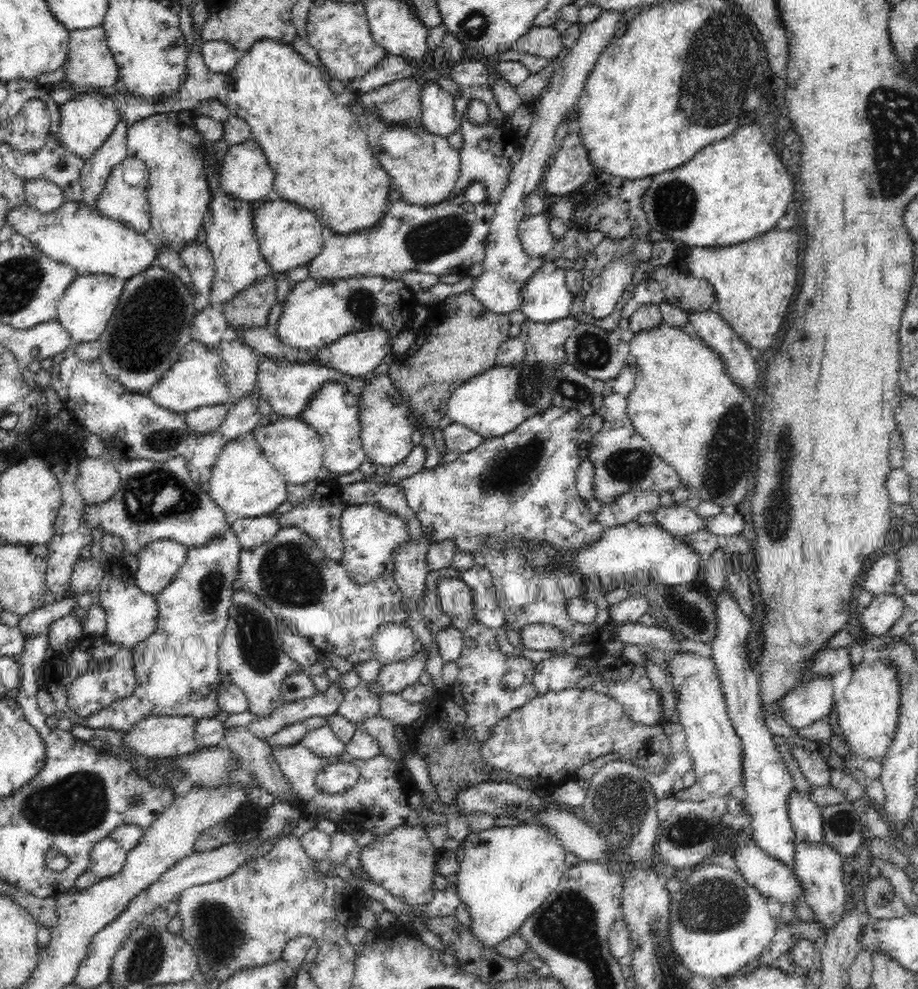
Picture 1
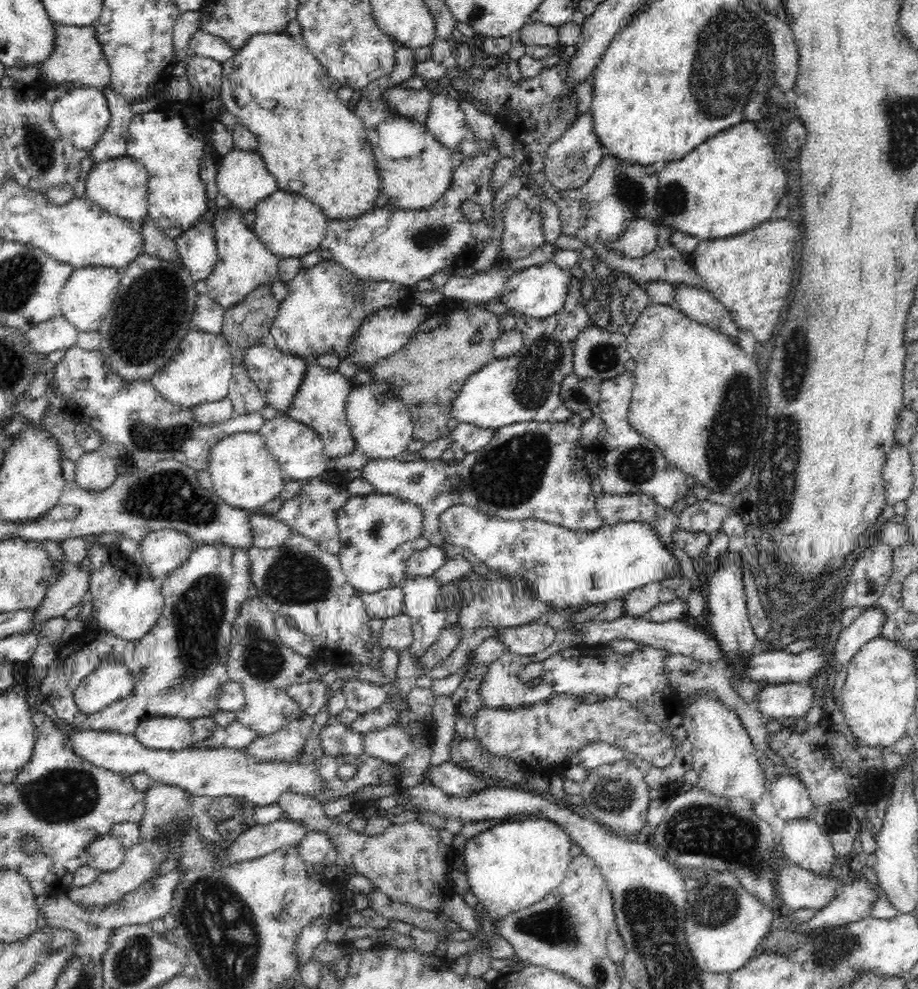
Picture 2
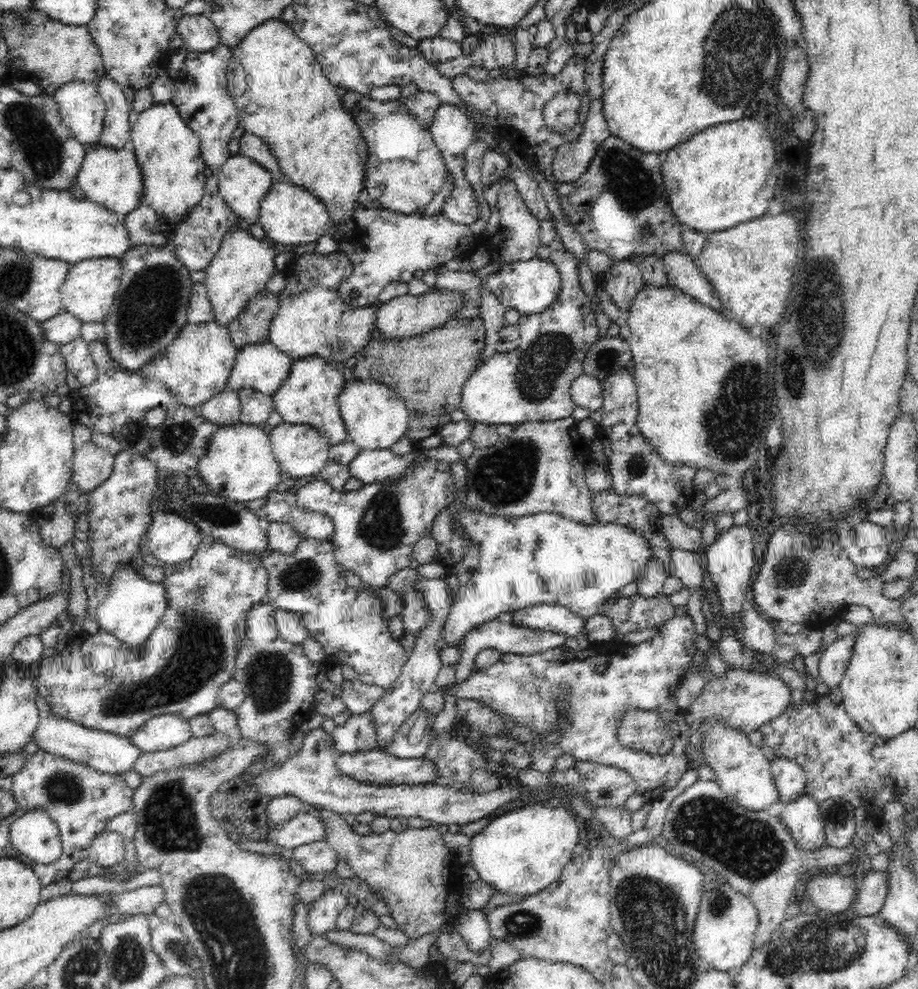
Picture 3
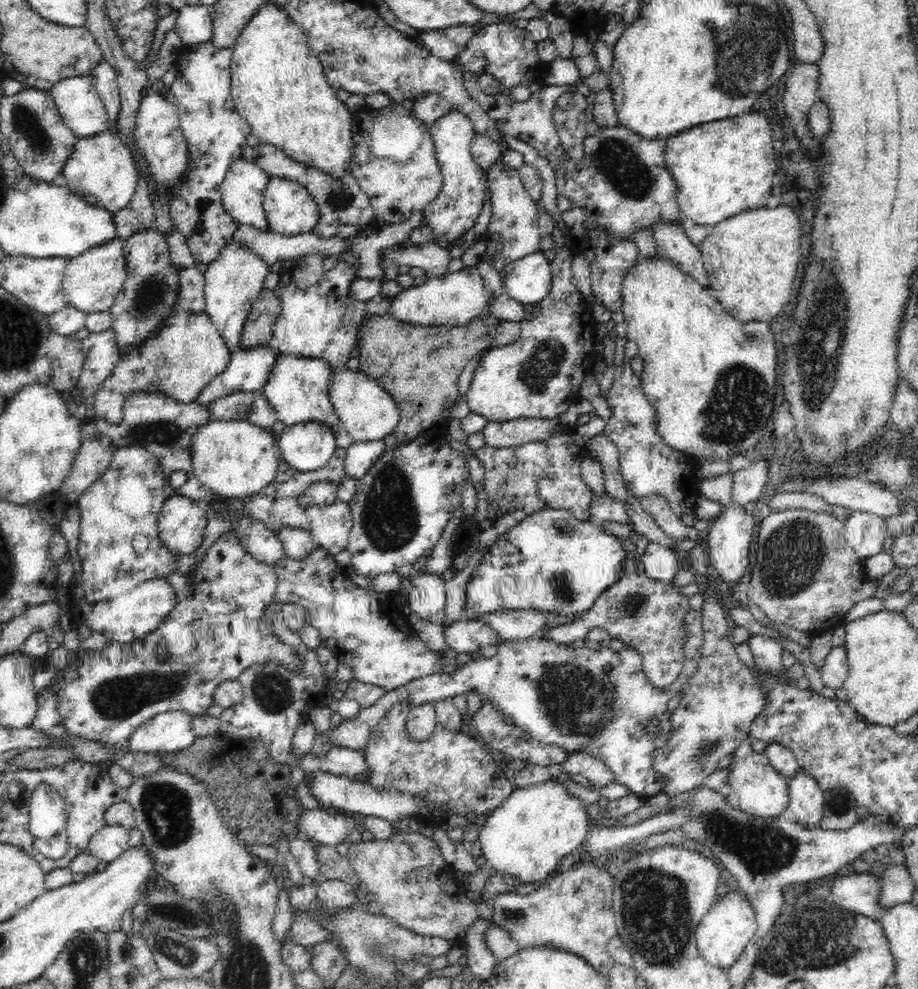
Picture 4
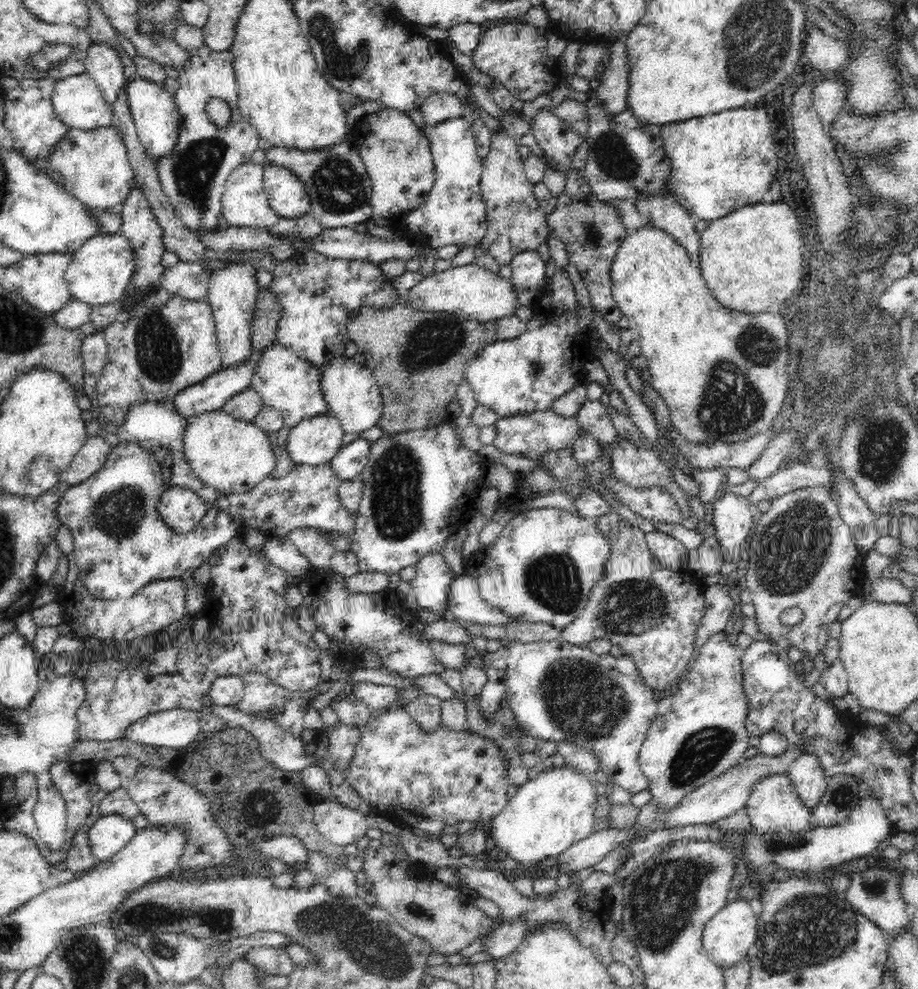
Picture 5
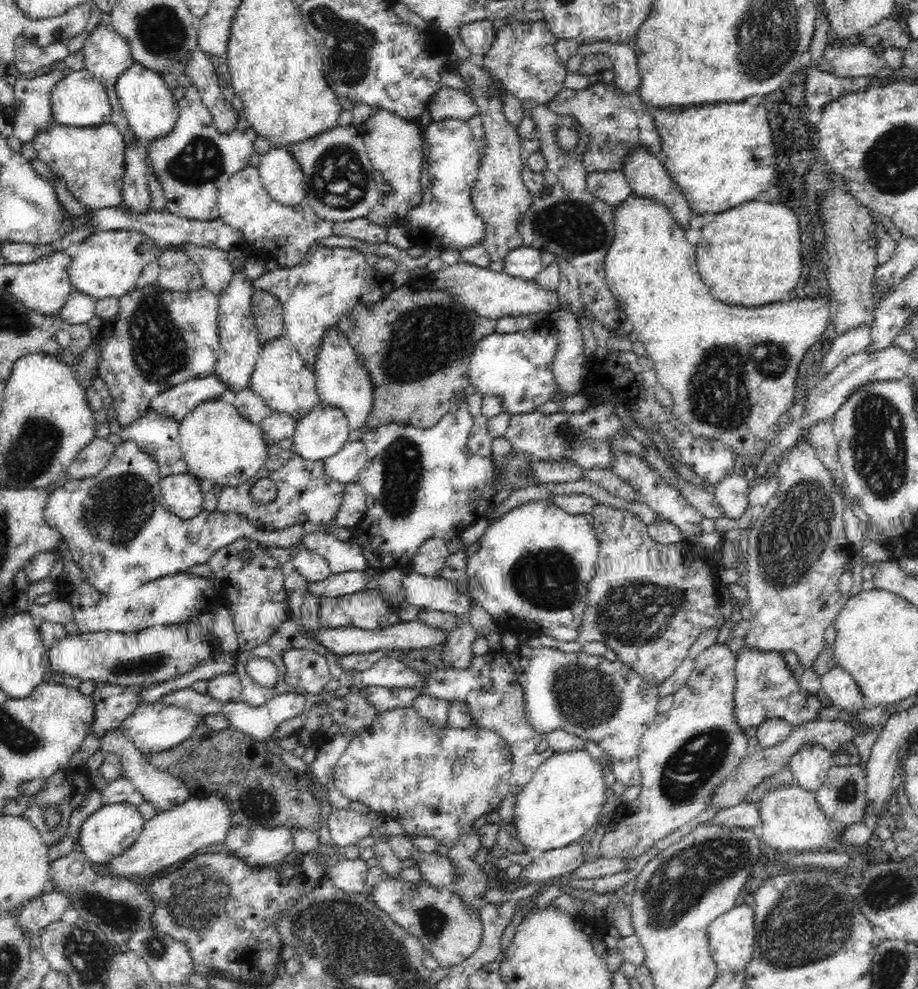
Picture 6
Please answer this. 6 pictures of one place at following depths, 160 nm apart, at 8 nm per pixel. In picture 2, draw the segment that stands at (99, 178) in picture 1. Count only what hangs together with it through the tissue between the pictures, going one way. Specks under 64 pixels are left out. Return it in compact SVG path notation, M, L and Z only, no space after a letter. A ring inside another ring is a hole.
M106 86L102 91L107 98L111 115L100 141L89 151L92 166L127 154L129 124L135 115L130 107L131 102L122 96L122 93L114 91L110 86Z

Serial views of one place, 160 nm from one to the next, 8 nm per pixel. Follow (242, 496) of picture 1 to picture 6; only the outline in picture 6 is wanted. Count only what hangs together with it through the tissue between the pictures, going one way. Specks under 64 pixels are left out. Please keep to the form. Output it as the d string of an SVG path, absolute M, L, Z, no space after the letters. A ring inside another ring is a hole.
M219 398L202 401L179 422L179 445L189 471L200 480L207 480L207 482L212 482L221 488L238 486L255 476L256 472L264 467L269 447L260 425L252 424L246 420L246 417L240 415L240 411L233 404Z

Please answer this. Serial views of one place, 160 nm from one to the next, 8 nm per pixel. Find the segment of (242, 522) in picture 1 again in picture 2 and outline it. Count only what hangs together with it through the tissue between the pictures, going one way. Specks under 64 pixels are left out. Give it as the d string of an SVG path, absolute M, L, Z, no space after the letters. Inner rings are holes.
M254 514L254 516L251 516L251 528L253 547L260 549L281 546L293 534L286 524L274 519L270 515L256 516Z

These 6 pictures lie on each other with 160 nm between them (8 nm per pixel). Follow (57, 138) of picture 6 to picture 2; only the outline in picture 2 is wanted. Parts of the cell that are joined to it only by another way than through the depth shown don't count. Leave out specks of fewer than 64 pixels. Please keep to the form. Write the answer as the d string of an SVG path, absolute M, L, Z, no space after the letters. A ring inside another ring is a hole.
M126 154L120 158L93 164L87 176L84 196L111 215L134 224L142 224L143 220L148 217L148 179L146 167Z

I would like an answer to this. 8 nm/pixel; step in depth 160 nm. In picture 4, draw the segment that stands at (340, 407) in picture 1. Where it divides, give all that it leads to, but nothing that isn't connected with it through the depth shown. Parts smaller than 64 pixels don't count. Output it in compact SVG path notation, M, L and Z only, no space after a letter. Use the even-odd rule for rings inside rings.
M278 353L261 393L270 401L282 424L294 426L298 423L316 421L328 425L336 435L341 424L329 401L332 370L333 367L328 361L319 357L306 358Z

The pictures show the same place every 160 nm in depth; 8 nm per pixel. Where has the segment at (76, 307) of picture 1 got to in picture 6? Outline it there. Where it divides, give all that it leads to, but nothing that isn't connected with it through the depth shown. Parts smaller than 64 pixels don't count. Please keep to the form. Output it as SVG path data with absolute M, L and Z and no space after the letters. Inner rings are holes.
M102 230L92 233L80 243L76 255L71 258L68 273L70 273L73 289L88 294L96 300L120 298L135 289L136 280L144 272L144 268L152 260L157 260L163 250L164 248L159 248L152 238L136 230Z

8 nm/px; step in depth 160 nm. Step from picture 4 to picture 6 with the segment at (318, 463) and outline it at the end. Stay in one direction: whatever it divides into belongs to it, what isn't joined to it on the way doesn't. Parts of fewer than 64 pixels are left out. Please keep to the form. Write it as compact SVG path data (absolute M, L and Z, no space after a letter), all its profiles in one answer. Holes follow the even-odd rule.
M320 404L297 421L291 450L306 460L323 461L349 441L348 432L344 411L334 405Z

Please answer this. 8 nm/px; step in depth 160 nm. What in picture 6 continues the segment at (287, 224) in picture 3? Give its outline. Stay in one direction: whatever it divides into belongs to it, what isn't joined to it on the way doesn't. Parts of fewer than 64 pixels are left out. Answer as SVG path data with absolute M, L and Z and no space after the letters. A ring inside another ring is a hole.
M272 146L269 152L266 152L264 156L261 156L258 168L264 187L266 187L266 191L270 193L272 199L290 208L293 208L297 204L306 200L307 186L302 167L300 167L298 161L294 159L294 155L291 154L288 147Z

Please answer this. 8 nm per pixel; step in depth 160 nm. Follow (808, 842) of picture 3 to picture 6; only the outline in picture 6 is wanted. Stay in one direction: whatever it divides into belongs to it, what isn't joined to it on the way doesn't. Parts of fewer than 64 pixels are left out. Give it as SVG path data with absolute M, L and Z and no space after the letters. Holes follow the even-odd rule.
M820 743L803 744L789 758L787 764L794 775L795 783L808 791L817 792L833 766L832 755Z

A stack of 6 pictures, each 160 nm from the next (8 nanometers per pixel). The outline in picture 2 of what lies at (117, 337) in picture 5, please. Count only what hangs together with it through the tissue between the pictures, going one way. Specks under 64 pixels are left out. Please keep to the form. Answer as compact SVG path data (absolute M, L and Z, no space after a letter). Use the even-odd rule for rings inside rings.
M191 328L179 344L179 352L175 354L173 360L170 360L164 369L154 373L151 378L151 383L156 387L160 396L170 401L171 403L178 403L178 406L190 407L216 402L227 397L229 391L230 380L232 380L232 352L230 352L230 345L224 338L222 333L208 333L198 331L196 328Z

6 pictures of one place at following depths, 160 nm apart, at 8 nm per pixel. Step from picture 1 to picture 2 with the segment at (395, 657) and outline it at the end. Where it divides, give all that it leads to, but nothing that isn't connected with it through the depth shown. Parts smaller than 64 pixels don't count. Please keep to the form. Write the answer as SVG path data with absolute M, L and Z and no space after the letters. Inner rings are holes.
M400 614L384 619L384 626L379 633L379 644L384 649L394 649L400 653L409 648L413 639L413 621L408 615Z

